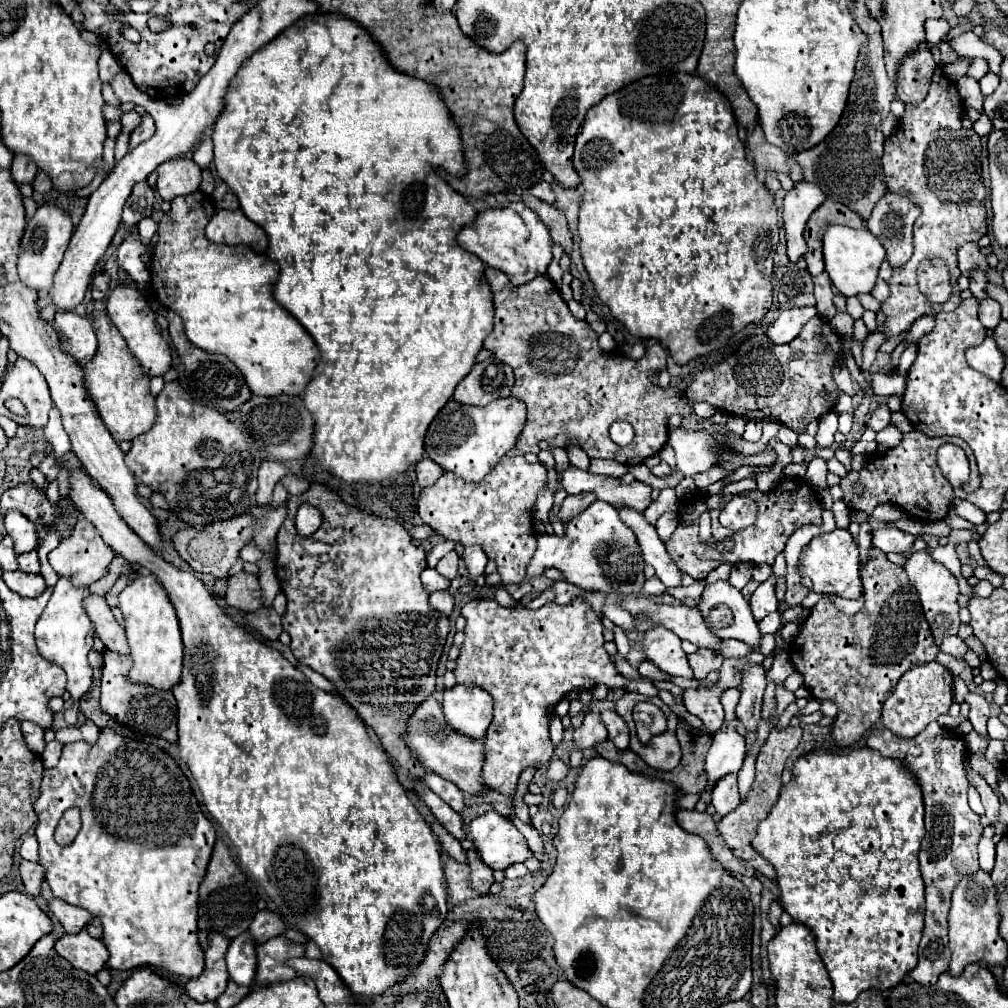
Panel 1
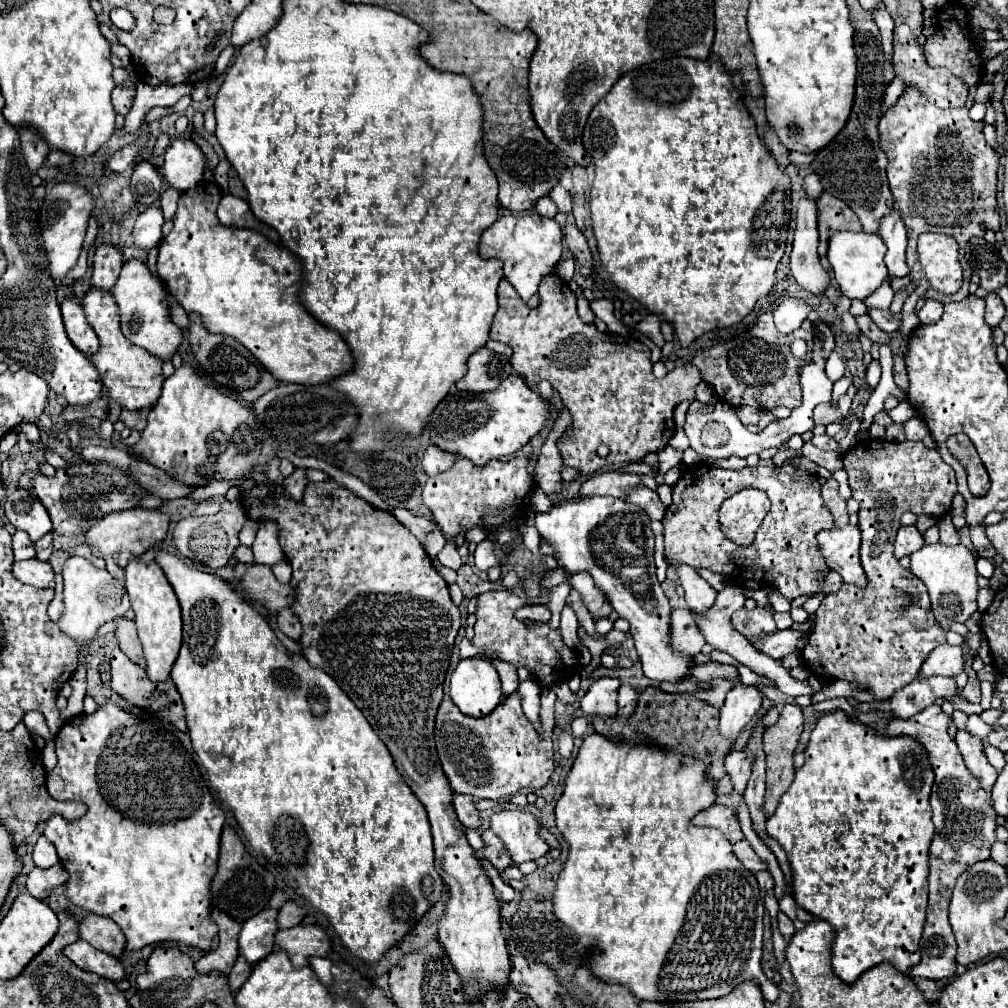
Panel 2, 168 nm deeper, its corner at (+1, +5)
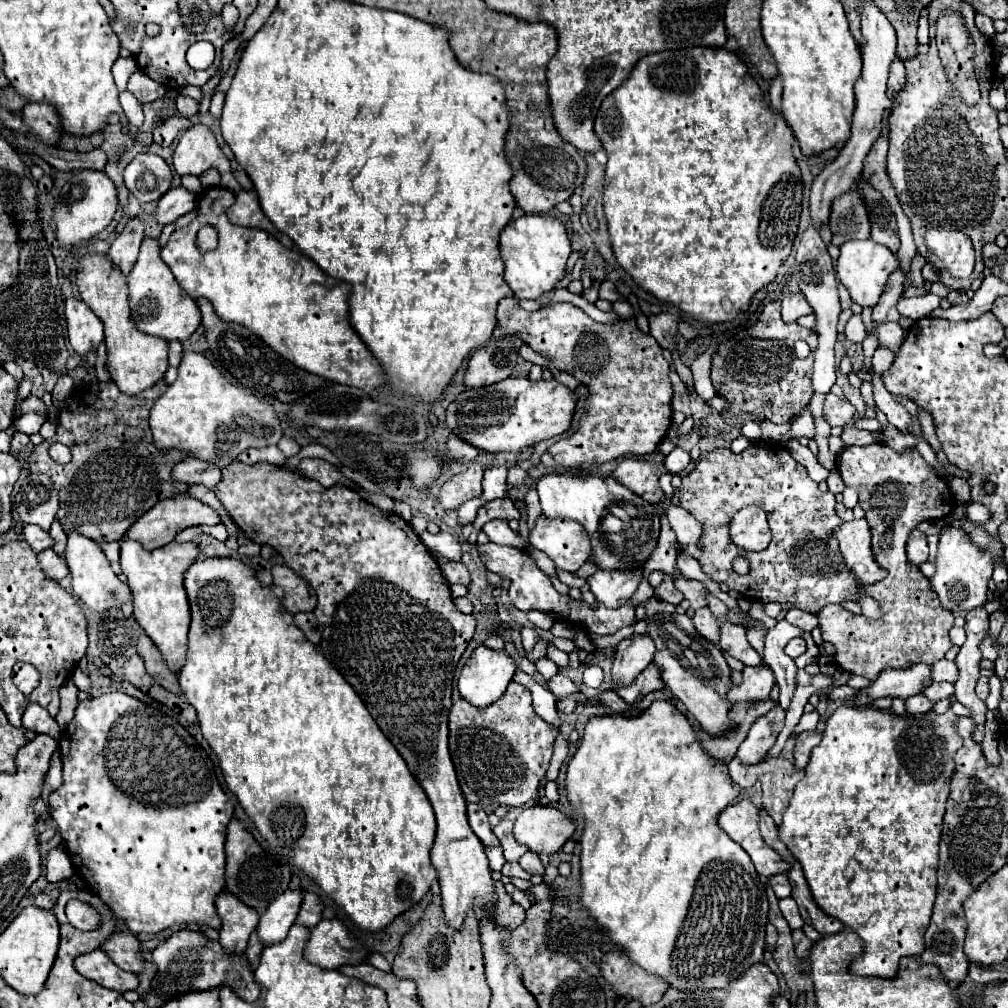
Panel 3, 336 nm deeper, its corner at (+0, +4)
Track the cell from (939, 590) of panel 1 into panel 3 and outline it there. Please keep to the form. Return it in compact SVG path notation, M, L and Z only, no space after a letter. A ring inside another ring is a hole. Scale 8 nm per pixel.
M944 529L938 543L938 555L934 561L936 573L930 577L930 585L936 591L940 605L950 613L968 613L986 603L988 581L992 577L992 559L972 545L962 529Z

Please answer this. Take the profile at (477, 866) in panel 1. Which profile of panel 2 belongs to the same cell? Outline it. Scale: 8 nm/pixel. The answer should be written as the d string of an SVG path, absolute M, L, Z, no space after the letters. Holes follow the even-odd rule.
M485 830L483 832L483 840L485 840L485 848L483 848L483 856L499 870L503 872L507 866L511 866L511 854L507 854L503 842L499 842L497 834L493 834L493 830Z

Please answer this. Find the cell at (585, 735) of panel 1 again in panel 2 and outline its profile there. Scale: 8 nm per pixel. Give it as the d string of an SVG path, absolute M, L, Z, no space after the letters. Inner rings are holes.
M603 676L595 680L589 692L581 698L581 710L587 716L615 716L617 714L617 692L619 692L619 678Z

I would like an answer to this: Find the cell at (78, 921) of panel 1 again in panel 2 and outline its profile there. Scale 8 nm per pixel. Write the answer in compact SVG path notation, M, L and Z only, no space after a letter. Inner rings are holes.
M87 914L83 918L81 938L87 940L93 948L113 954L115 958L119 958L125 948L125 934L119 930L119 926L111 918L97 914Z

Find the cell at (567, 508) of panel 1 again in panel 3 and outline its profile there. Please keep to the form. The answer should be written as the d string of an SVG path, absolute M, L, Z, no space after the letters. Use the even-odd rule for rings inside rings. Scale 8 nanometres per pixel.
M624 459L614 471L612 479L616 479L620 485L628 487L632 493L640 495L648 503L658 503L662 499L662 489L658 485L658 477L666 473L666 469L658 467L654 461L642 461L642 459Z

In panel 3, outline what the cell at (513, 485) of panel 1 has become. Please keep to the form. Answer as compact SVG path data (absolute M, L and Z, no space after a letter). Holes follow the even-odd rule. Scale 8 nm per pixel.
M474 461L466 471L444 481L440 485L440 493L436 497L436 501L442 505L442 509L454 511L464 501L480 497L482 495L482 475L484 475L484 471L486 471L486 467L478 461Z

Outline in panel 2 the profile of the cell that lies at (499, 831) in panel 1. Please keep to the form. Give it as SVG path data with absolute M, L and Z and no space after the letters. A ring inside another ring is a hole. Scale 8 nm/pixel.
M503 810L491 816L491 828L511 852L513 864L537 860L549 852L549 844L539 836L541 824L525 810Z

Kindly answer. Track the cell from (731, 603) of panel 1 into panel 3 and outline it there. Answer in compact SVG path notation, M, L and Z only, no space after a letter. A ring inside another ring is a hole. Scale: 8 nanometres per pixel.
M794 637L794 639L790 639L788 641L788 645L786 645L786 655L790 655L792 659L796 659L796 657L800 657L804 651L806 651L806 641L802 639L802 637Z

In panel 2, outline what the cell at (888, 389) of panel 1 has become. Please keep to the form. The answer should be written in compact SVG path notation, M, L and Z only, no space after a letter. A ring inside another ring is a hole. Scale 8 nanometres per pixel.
M873 360L871 366L867 368L867 376L865 376L865 380L867 380L869 386L875 388L875 386L879 384L879 378L881 378L881 364L879 364L879 360Z

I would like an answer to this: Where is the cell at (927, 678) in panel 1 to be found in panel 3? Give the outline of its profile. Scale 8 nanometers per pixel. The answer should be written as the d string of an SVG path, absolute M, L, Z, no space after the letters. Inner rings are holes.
M932 683L930 687L924 689L924 697L930 701L938 701L938 699L946 699L950 697L954 691L952 683Z

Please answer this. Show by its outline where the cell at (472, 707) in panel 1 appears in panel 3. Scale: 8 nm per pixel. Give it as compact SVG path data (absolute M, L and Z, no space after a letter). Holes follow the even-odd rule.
M478 645L460 673L458 691L462 699L484 709L504 695L514 671L516 665L510 655L494 653Z

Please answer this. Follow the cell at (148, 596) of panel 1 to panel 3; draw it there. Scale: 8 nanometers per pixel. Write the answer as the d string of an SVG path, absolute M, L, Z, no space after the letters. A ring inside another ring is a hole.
M122 541L120 551L120 565L134 595L134 617L162 653L168 669L178 673L184 665L190 627L190 607L182 585L182 575L198 555L198 543L168 543L160 549L144 551L136 541Z

